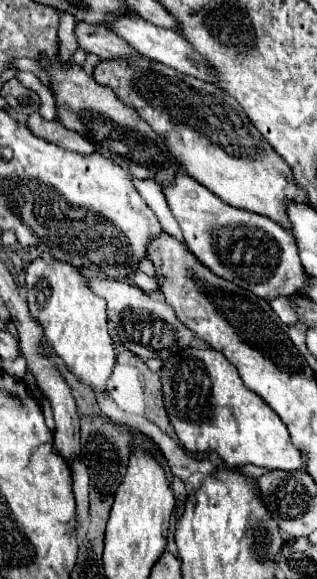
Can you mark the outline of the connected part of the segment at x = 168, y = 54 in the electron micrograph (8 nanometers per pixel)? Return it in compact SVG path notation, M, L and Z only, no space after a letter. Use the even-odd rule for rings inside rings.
M122 16L122 18L114 20L114 24L110 24L110 30L116 32L118 36L122 36L126 42L130 42L142 56L146 56L150 60L156 60L156 62L162 62L162 64L168 64L170 68L176 68L178 72L184 72L184 74L190 74L190 76L198 76L204 82L218 84L216 68L212 68L206 60L202 60L202 56L176 30L154 26L154 24L146 22L140 16L132 16L132 18Z

